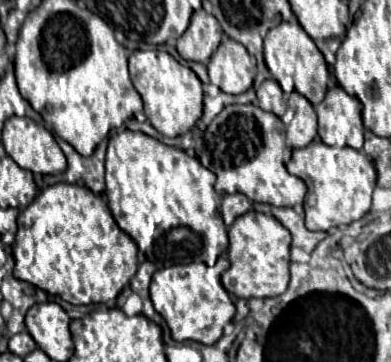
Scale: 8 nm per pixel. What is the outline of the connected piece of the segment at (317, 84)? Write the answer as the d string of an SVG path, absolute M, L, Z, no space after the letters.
M280 22L276 28L272 28L264 38L264 60L272 78L282 86L286 96L293 91L300 92L314 106L324 100L328 84L328 64L314 41L304 32L304 28L300 28L300 24Z

